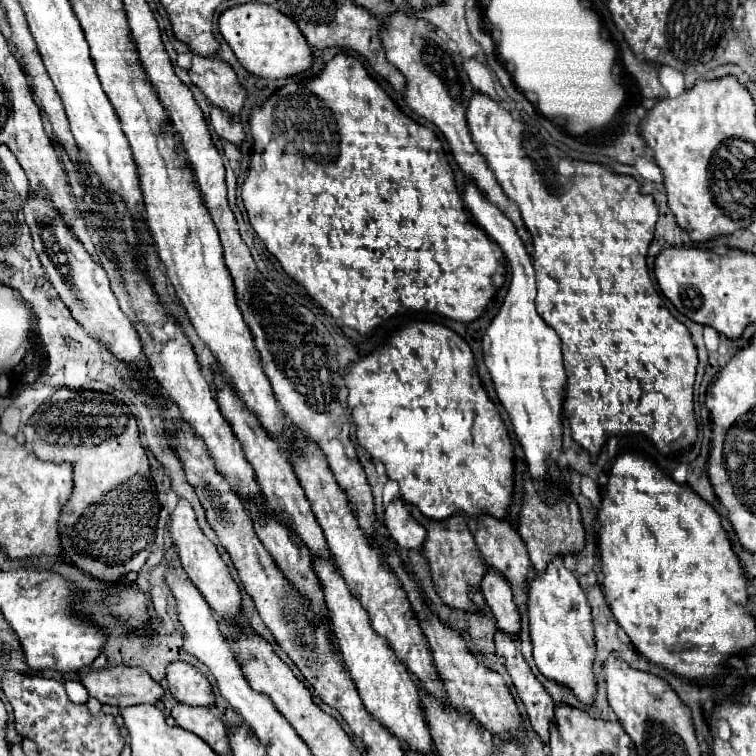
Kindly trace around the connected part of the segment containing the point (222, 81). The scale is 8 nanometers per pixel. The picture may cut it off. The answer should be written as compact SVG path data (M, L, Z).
M192 56L192 70L188 72L192 82L202 90L202 94L218 106L224 114L240 116L246 102L246 90L240 86L236 72L222 62L218 56Z

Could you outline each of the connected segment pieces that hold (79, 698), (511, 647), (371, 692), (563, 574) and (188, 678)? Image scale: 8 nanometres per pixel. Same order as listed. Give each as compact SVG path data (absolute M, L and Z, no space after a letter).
M66 678L64 680L64 686L66 686L66 692L68 692L68 698L76 704L86 704L86 700L88 700L88 692L86 692L86 688L78 682L78 680L74 680L74 678Z
M498 630L494 642L496 642L496 652L506 658L504 664L508 668L508 674L512 676L520 700L526 706L526 716L532 724L532 730L538 734L538 738L544 744L548 744L548 730L554 724L554 702L550 694L532 674L516 640L512 640L508 634Z
M312 556L312 568L316 570L316 576L322 584L324 600L328 606L328 618L336 636L336 646L342 654L348 672L352 674L352 680L358 686L364 706L394 736L398 736L398 740L402 740L404 748L416 748L422 754L432 754L432 738L428 732L428 724L424 722L424 710L420 708L418 688L412 674L404 668L404 664L400 664L392 648L388 648L388 640L374 632L366 608L350 592L334 558L330 556L326 560L318 560L318 556Z
M554 558L546 572L528 582L528 616L530 636L534 644L534 662L538 670L552 682L568 688L582 704L596 702L598 684L594 674L596 640L590 616L590 604L576 576L564 566L562 558Z
M182 660L170 662L166 668L166 682L170 694L184 704L214 704L214 692L208 678L192 664Z

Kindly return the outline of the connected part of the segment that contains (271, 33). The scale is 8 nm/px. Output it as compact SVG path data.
M252 2L230 8L220 16L218 26L224 40L234 50L238 62L254 76L276 80L286 76L298 76L312 66L312 50L296 22L292 22L288 16L268 4Z

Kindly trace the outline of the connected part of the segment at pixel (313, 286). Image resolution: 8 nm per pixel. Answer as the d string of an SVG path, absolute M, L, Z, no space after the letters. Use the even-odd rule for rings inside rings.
M338 54L314 80L308 80L300 92L292 96L272 96L262 108L254 108L250 116L250 132L254 136L254 148L250 156L250 170L246 182L242 184L242 200L248 220L254 232L266 244L268 252L282 264L284 272L292 276L298 284L302 284L306 292L334 318L342 332L354 342L362 342L386 320L406 310L434 312L464 324L474 322L482 316L496 290L504 286L508 274L504 252L500 252L500 246L474 222L472 214L458 196L454 174L442 150L442 142L430 128L420 126L412 118L404 116L390 100L390 96L376 84L376 80L368 76L366 68L356 58L348 54Z

